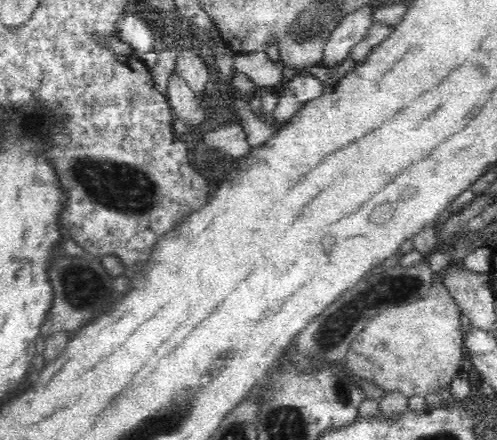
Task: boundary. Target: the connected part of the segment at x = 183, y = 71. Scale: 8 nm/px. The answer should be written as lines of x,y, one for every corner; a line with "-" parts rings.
188,48
188,50
182,50
176,60
174,68
178,74
186,79
187,85
194,94
202,94
210,80
210,70
204,58
195,49

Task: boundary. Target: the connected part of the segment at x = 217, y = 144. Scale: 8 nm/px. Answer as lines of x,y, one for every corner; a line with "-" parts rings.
233,121
230,126
220,127
218,131
209,130
203,134
204,144
216,148
218,154
236,162
250,151
246,134
240,121

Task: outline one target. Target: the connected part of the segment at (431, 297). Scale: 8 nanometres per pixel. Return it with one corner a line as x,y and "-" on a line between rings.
432,283
428,294
413,304
394,306
374,316
370,323
352,341
346,354
345,366
356,377
382,388
383,392
402,392
404,396
427,396
450,386
458,371
465,367
462,355
467,334
462,330
462,310
442,283

